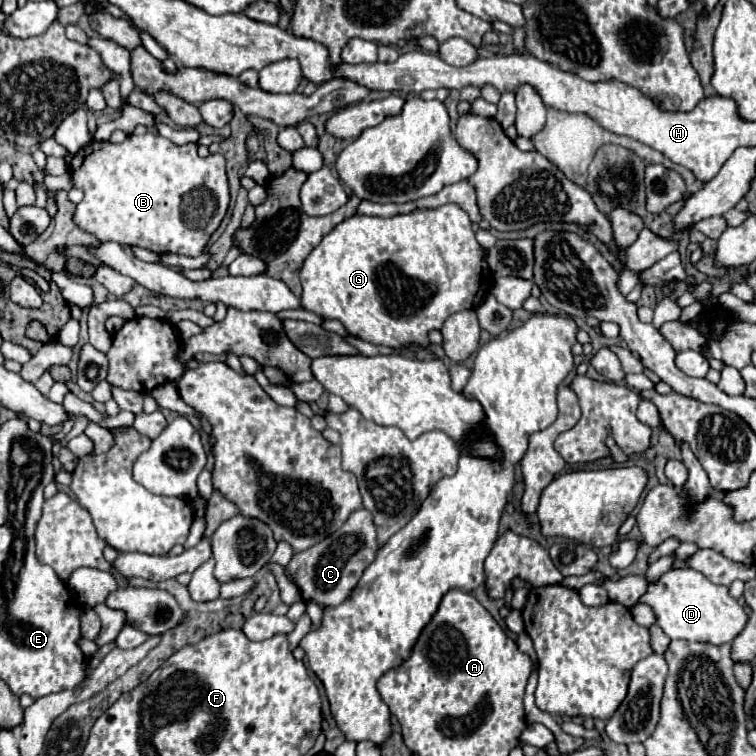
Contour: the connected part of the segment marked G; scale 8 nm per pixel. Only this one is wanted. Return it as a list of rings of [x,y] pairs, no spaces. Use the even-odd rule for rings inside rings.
[[[449,203],[449,205],[443,205],[443,207],[433,209],[433,211],[419,209],[419,211],[413,211],[409,215],[395,215],[389,219],[387,217],[367,217],[367,215],[353,215],[353,217],[345,219],[331,233],[327,233],[323,237],[323,241],[305,259],[305,263],[301,267],[301,285],[303,285],[301,301],[303,301],[303,309],[313,311],[313,313],[321,315],[323,319],[339,319],[347,327],[349,333],[359,335],[363,341],[369,341],[375,345],[387,345],[387,347],[407,347],[409,343],[417,343],[421,347],[427,347],[427,343],[429,343],[427,333],[431,329],[441,329],[443,321],[451,313],[477,307],[485,299],[485,295],[489,293],[491,283],[493,283],[493,275],[491,275],[489,265],[485,261],[485,251],[475,239],[475,233],[471,229],[471,221],[469,221],[467,213],[459,205]]]

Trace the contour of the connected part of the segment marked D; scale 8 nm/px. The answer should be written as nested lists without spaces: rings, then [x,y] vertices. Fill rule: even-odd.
[[[671,569],[655,585],[649,585],[649,591],[639,599],[647,603],[655,615],[657,625],[671,639],[699,641],[711,645],[731,643],[747,625],[747,613],[743,607],[729,595],[729,589],[723,585],[711,583],[703,573],[695,569]]]

